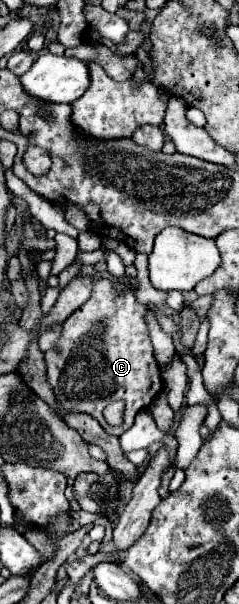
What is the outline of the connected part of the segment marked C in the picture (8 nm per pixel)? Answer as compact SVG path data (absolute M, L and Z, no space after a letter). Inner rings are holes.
M100 278L90 300L62 324L62 336L56 350L46 352L48 382L62 408L94 416L104 432L112 436L126 432L132 426L134 416L150 406L154 396L162 390L160 368L154 360L150 330L144 320L148 308L136 300L126 284L120 286L124 286L122 294L116 292L116 278ZM110 400L126 402L126 414L120 426L106 424L102 416L104 406Z

